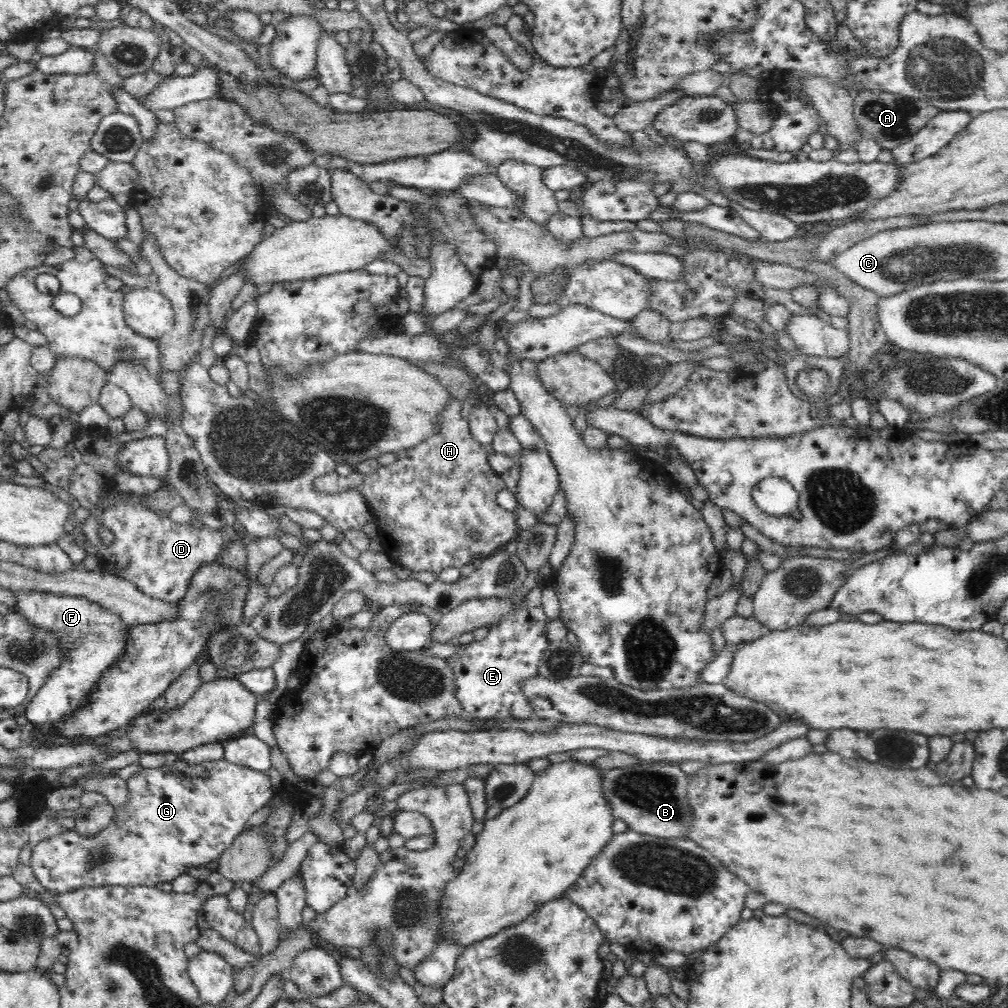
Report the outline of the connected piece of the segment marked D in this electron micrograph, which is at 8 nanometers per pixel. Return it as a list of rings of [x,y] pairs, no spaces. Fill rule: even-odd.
[[[120,494],[120,502],[108,507],[100,516],[83,522],[79,530],[96,546],[100,554],[101,572],[113,574],[134,584],[143,594],[168,603],[182,601],[188,593],[190,580],[204,564],[219,560],[222,552],[222,532],[204,528],[191,528],[187,524],[172,522],[169,514],[159,514],[143,505],[136,494]],[[106,527],[116,538],[111,545],[104,545],[100,528]]]

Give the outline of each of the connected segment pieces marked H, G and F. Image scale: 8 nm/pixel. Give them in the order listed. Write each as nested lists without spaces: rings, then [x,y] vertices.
[[[450,397],[448,404],[439,414],[439,427],[432,436],[420,444],[398,452],[396,462],[389,466],[379,466],[374,474],[351,474],[339,476],[334,470],[314,480],[316,493],[338,495],[356,489],[364,496],[370,511],[376,518],[378,537],[381,539],[383,552],[389,556],[392,563],[410,568],[416,572],[427,570],[442,572],[446,568],[460,568],[472,563],[472,558],[478,561],[488,558],[494,551],[503,549],[512,539],[517,539],[518,526],[515,512],[504,510],[497,504],[497,494],[506,489],[506,484],[500,475],[496,475],[490,467],[489,452],[472,436],[469,421],[460,415],[462,403],[456,397]]]
[[[178,756],[179,759],[172,763],[171,765],[164,765],[158,768],[144,768],[135,775],[131,776],[127,780],[127,787],[129,790],[129,799],[127,803],[115,809],[114,818],[104,827],[101,831],[98,831],[95,835],[91,837],[82,837],[78,832],[68,829],[63,833],[58,833],[56,836],[48,837],[38,843],[31,851],[31,867],[34,871],[34,876],[40,881],[40,884],[45,888],[45,891],[56,890],[59,893],[72,892],[78,890],[79,888],[90,888],[90,887],[118,887],[118,886],[152,886],[155,887],[158,882],[172,882],[174,878],[178,878],[183,872],[190,866],[202,866],[208,864],[208,862],[214,862],[214,860],[219,860],[222,852],[226,848],[232,846],[234,838],[240,836],[248,822],[248,817],[252,816],[254,812],[258,812],[260,808],[266,806],[272,796],[275,794],[275,789],[272,787],[272,782],[267,773],[258,772],[252,770],[251,768],[240,766],[239,764],[232,764],[228,762],[225,758],[218,759],[215,761],[206,761],[202,764],[190,765],[186,763],[182,756]]]
[[[20,590],[16,592],[16,601],[15,612],[22,613],[30,623],[56,635],[60,641],[62,664],[50,672],[50,678],[25,710],[28,720],[36,725],[55,723],[75,713],[93,693],[101,674],[123,655],[130,628],[118,614],[80,596]]]

